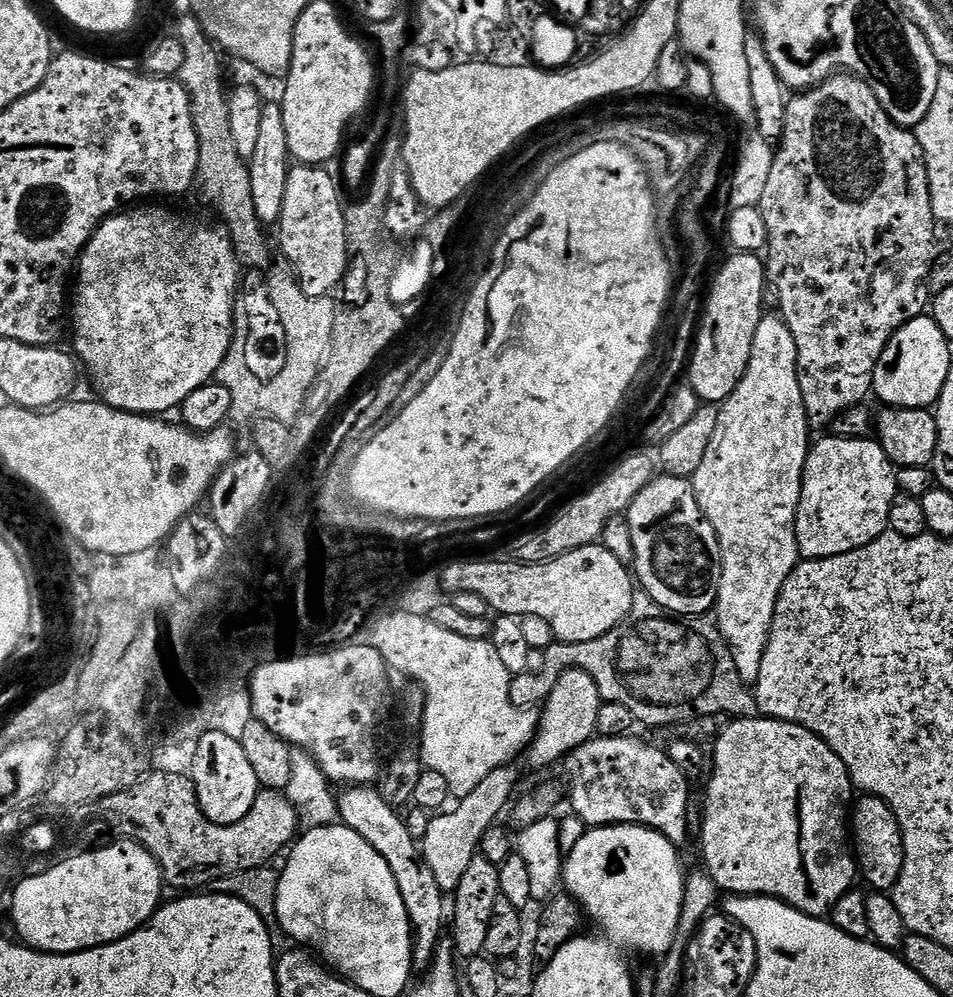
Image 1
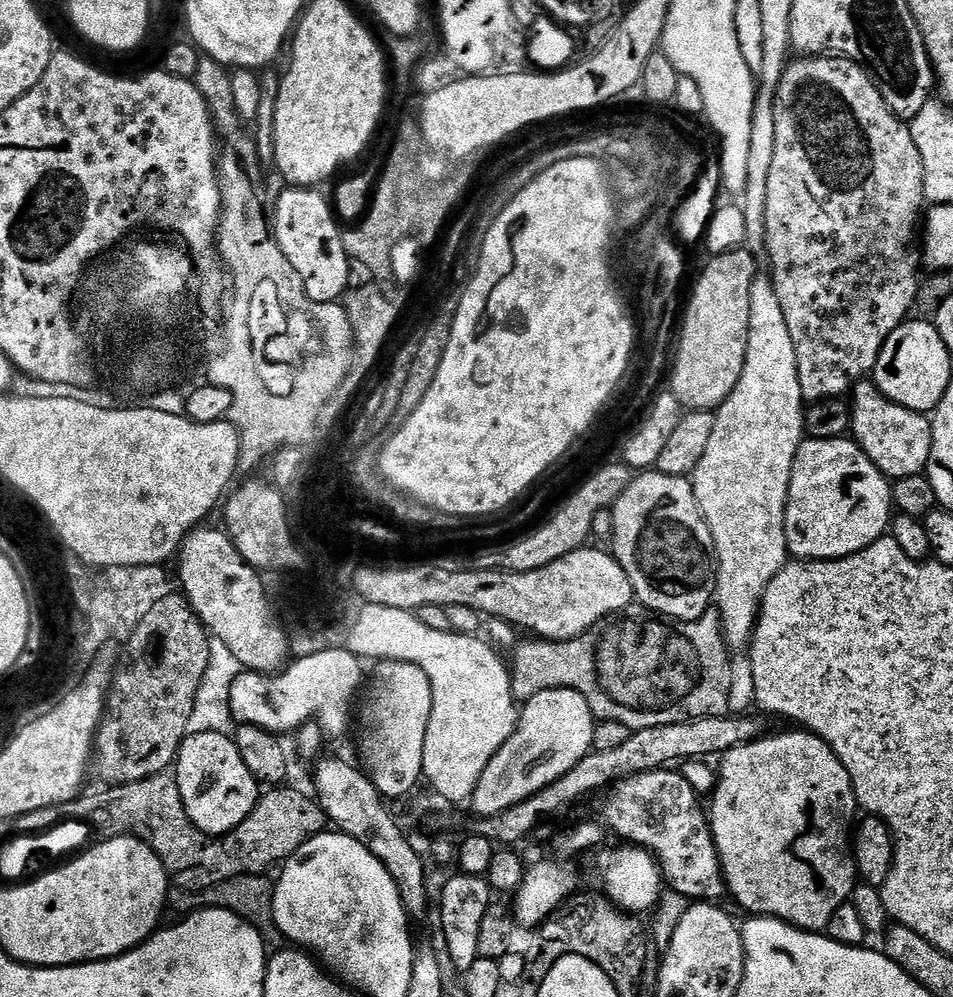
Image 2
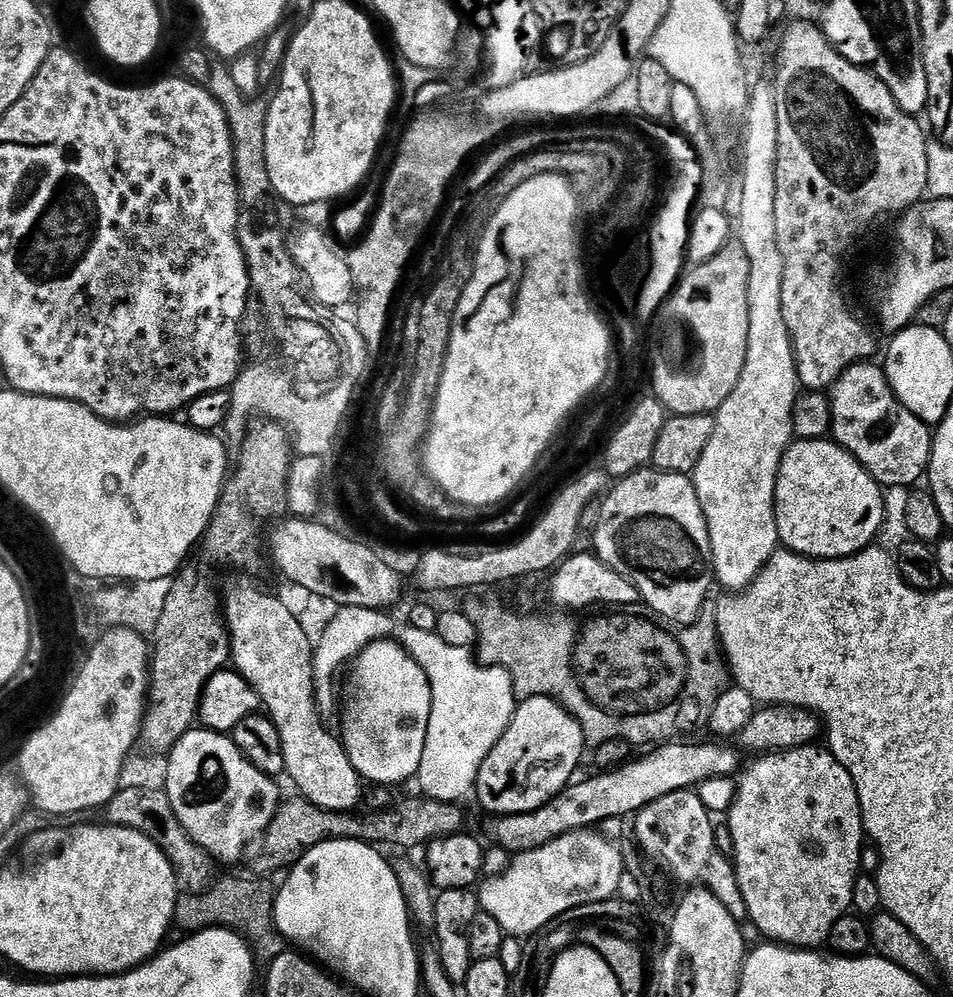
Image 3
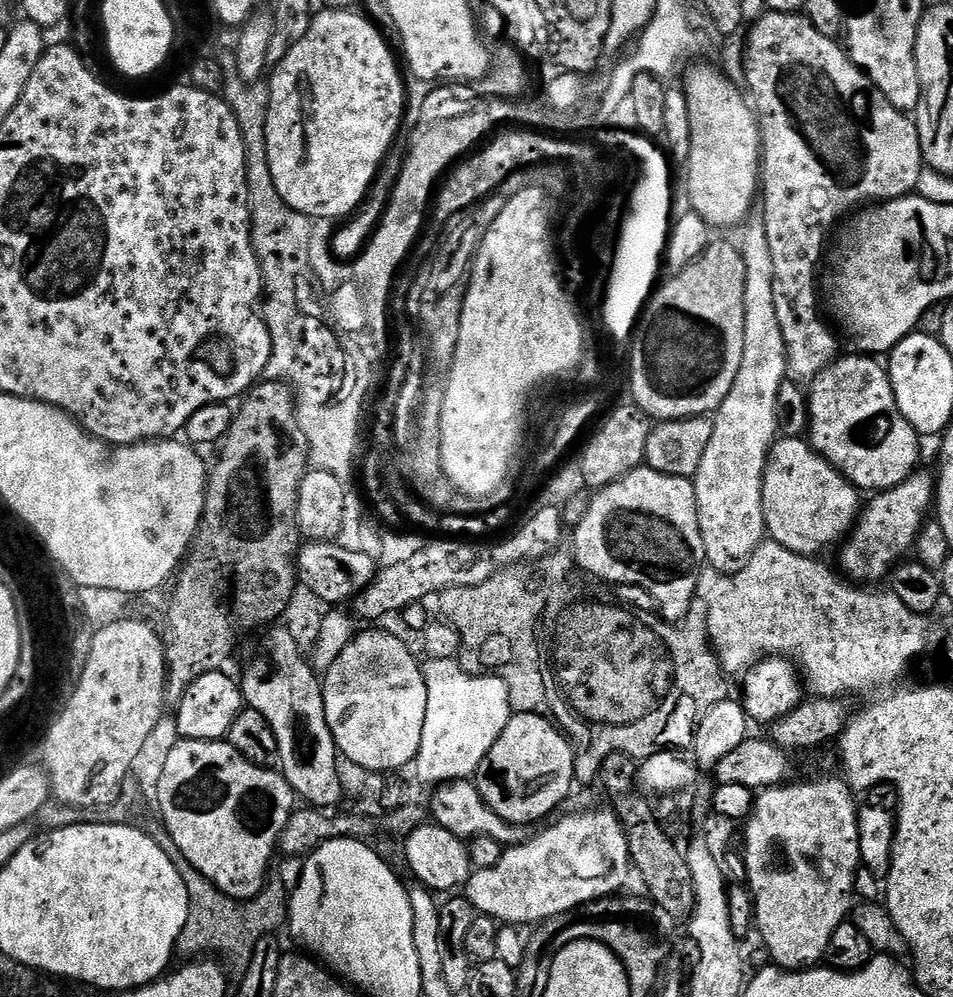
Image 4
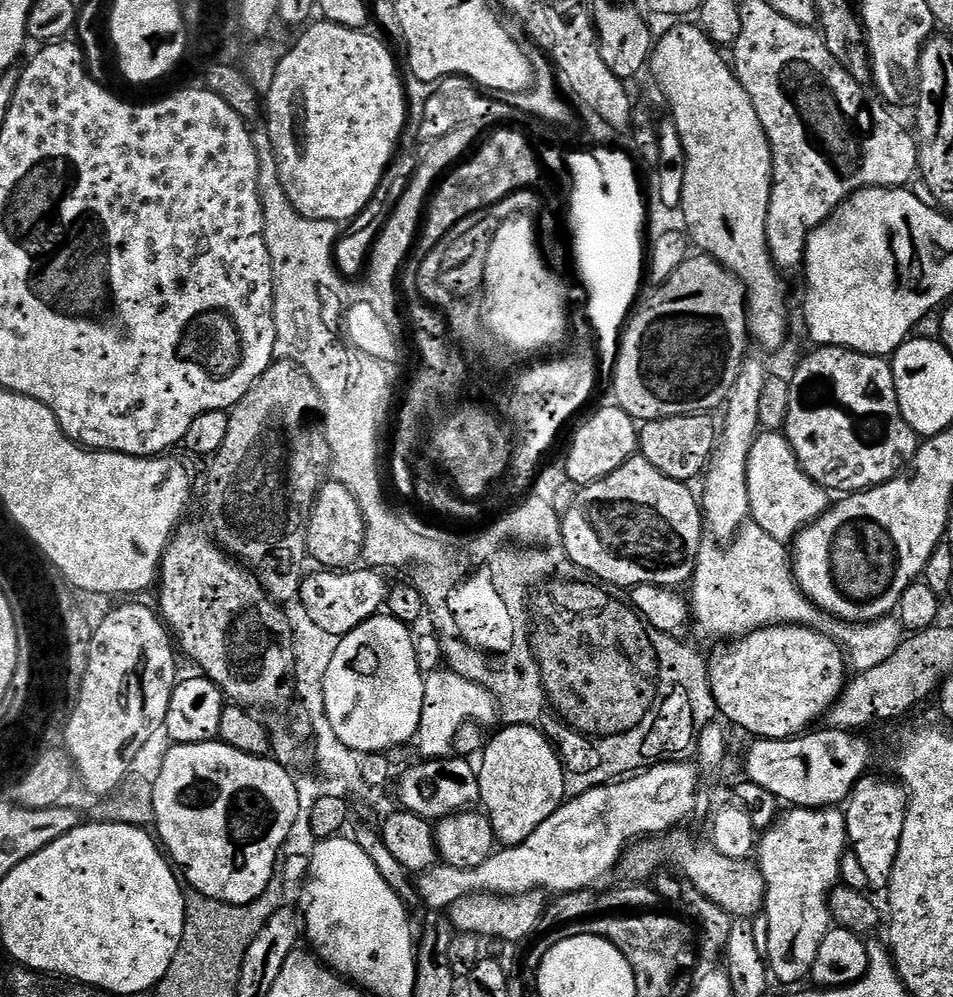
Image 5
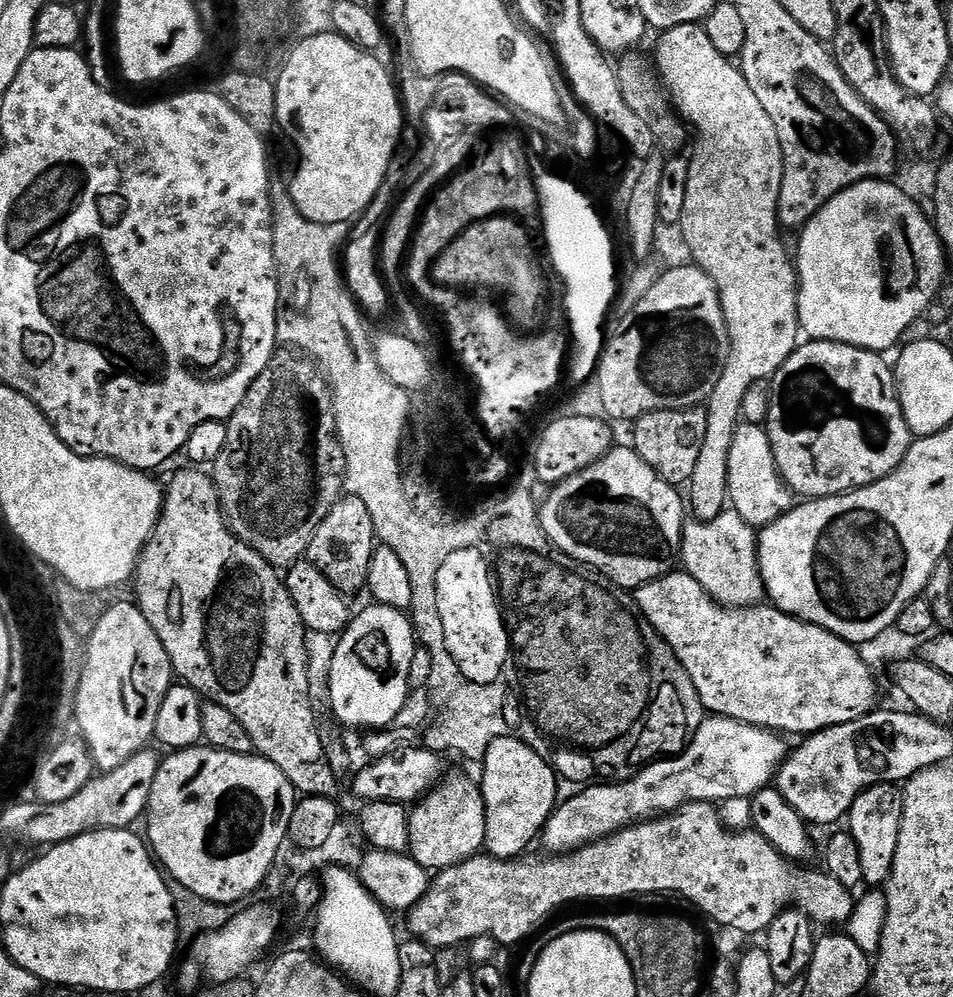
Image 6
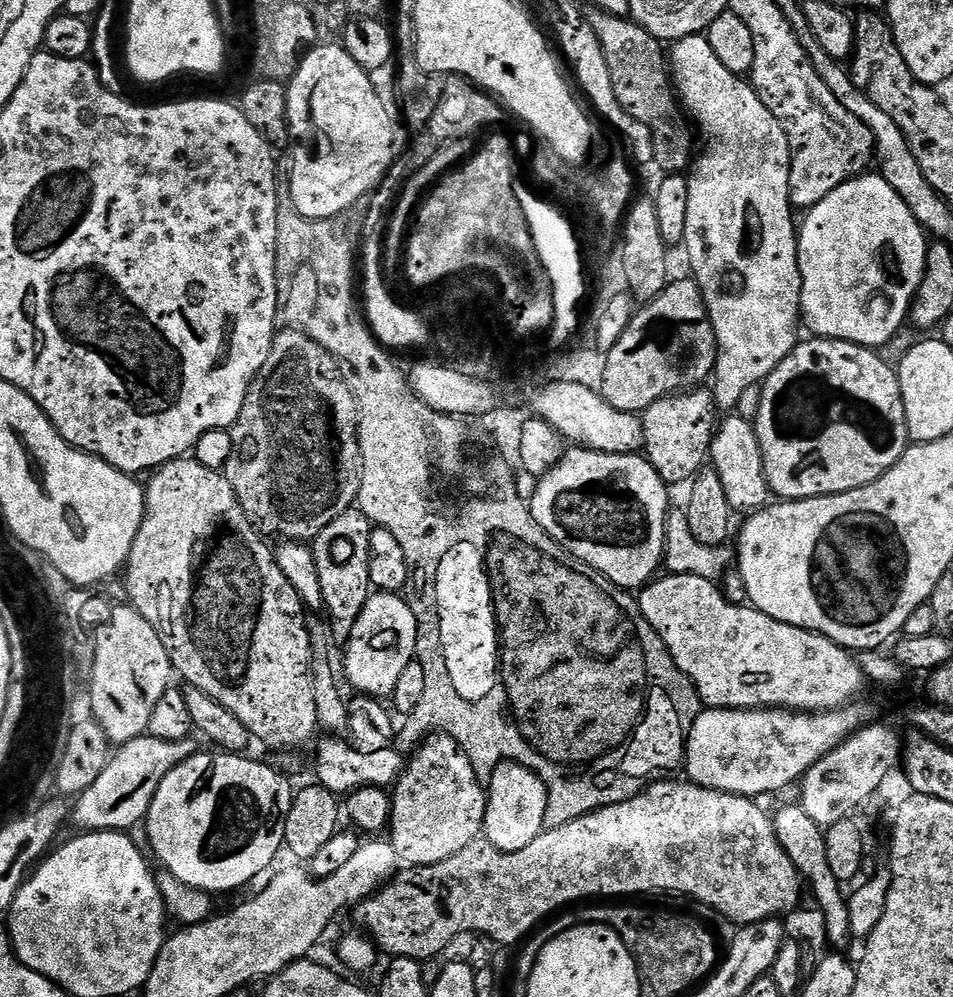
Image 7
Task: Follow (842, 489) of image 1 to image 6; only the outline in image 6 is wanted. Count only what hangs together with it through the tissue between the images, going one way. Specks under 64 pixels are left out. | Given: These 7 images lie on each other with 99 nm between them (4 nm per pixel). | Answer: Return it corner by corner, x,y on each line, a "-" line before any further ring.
740,423
730,445
728,467
728,502
731,511
737,512
754,529
762,529
782,518
794,506
794,493
780,477
774,462
774,450
770,446
767,431
758,424

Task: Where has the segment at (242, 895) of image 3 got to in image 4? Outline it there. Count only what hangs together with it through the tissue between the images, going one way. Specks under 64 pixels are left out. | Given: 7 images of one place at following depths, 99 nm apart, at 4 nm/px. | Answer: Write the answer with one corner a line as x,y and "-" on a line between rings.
154,820
147,824
146,831
174,862
182,882
186,882
188,913
186,924
182,926
180,937
176,940
177,953
184,955
184,958
196,958
209,953
206,952
208,950
218,952
228,958
230,964
228,970
231,975
238,978
244,976
257,942
263,936
275,933
277,931
275,928
285,923
290,896
286,888
284,892
283,882
269,879
255,896
251,896
248,900
236,900
215,888
202,873
194,870
194,866
190,866
190,862
175,846
174,840
170,838
161,821

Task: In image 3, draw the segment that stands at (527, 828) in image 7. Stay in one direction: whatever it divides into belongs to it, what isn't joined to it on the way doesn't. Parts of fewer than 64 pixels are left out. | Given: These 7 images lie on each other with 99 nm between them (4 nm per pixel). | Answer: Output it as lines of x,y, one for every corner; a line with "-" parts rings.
531,696
519,701
510,726
506,726
502,738
498,738
494,750
486,754
486,762
482,762
478,770
474,796
480,799
480,804
486,811
496,816
513,816
538,810
538,806
550,802
550,798
554,798
573,783
577,775
576,767
584,756
584,748
586,749
586,741
582,726
554,698

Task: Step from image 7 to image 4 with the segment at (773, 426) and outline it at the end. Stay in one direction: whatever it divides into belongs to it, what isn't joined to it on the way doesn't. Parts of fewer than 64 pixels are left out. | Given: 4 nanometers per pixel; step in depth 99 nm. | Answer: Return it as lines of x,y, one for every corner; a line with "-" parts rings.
868,354
856,356
841,355
826,370
822,370
812,379
808,394
808,430
807,439
820,455
835,466
840,475
845,476
855,488
868,494
886,492
904,483
913,472
917,471
920,460
919,432
906,422
906,418
898,410
898,402
894,398
892,383
888,377
888,369
879,359

